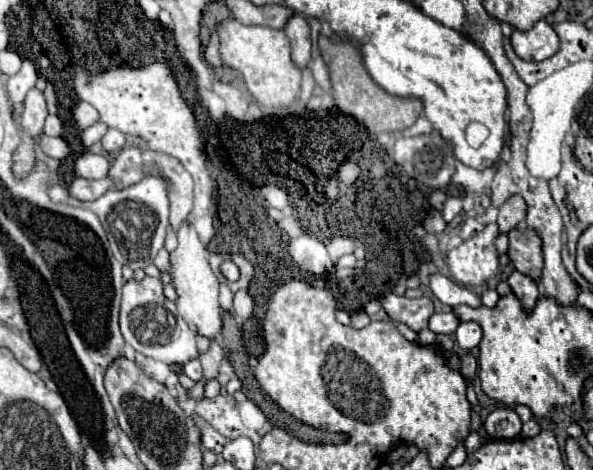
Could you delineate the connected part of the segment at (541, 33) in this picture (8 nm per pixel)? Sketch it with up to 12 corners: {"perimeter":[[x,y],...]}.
{"perimeter":[[546,20],[526,32],[512,30],[510,42],[522,60],[546,60],[558,36]]}

